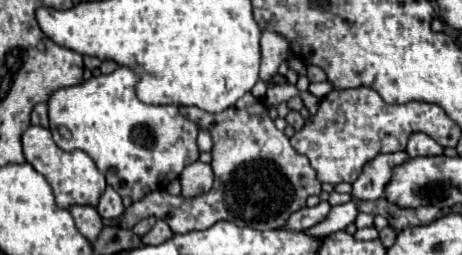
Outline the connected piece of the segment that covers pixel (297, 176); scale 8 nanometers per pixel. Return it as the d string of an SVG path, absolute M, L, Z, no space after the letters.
M252 94L242 96L234 108L220 114L210 114L196 106L180 106L180 112L200 130L208 130L214 138L212 170L216 180L212 190L194 198L170 196L166 190L150 192L140 204L132 204L132 208L124 212L124 228L134 228L142 218L154 216L166 220L174 234L206 230L220 220L262 232L276 230L292 212L306 206L308 196L320 194L322 184L316 178L316 170L308 164L308 158L292 148L284 132L276 130L264 102Z

